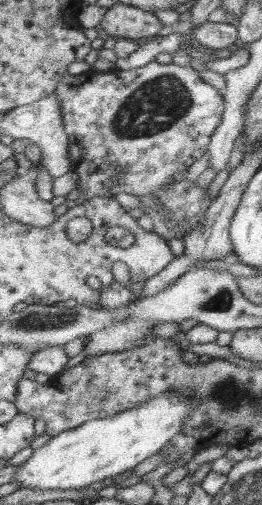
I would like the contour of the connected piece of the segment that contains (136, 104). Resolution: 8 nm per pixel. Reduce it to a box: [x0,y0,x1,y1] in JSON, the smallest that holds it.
[56,60,224,200]

